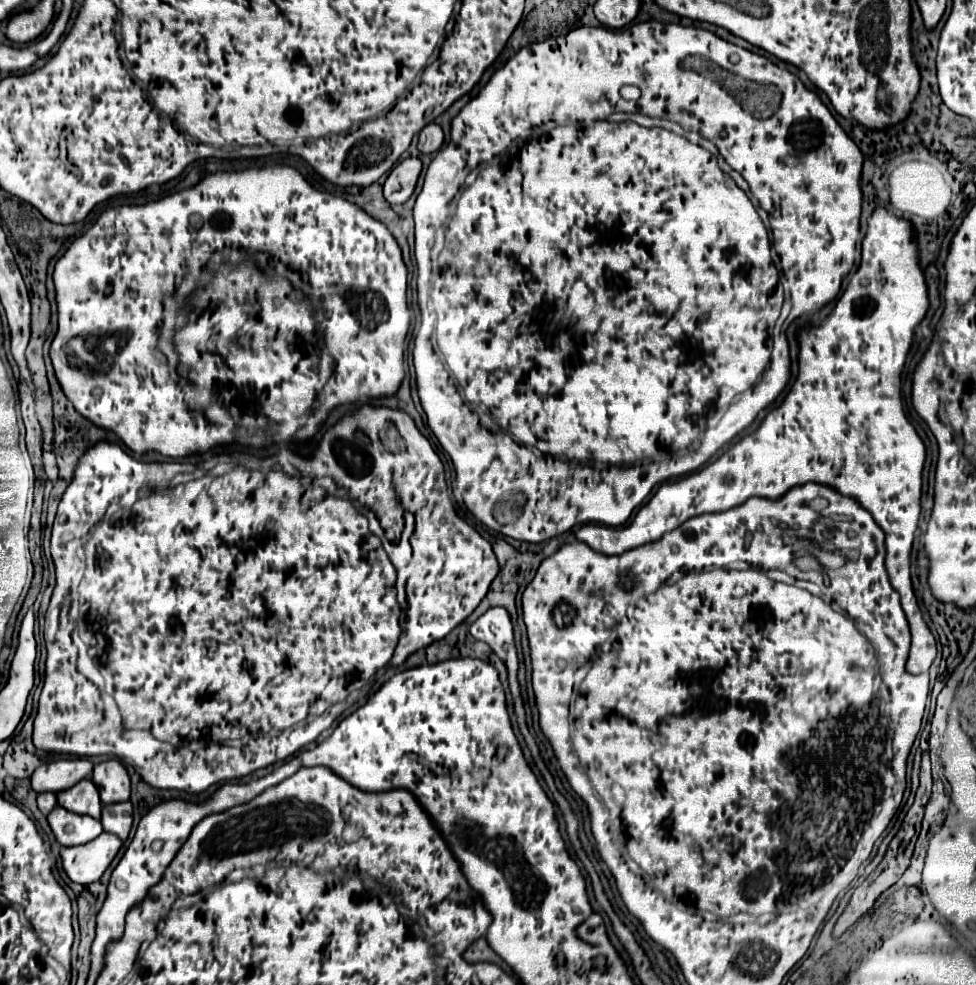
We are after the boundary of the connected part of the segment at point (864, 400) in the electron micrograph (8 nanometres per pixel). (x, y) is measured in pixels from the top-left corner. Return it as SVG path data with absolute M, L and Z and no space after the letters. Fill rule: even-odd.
M878 206L870 220L862 242L862 260L858 270L852 274L846 290L840 294L832 312L820 318L814 326L798 330L798 376L782 400L780 406L772 408L756 432L744 436L732 444L718 460L706 464L704 468L674 480L664 482L658 492L638 510L628 526L608 528L600 524L586 524L578 530L578 540L586 542L602 554L622 554L632 548L660 540L666 532L676 530L686 520L700 514L718 514L744 504L748 498L768 498L778 500L788 490L816 482L834 488L842 496L854 498L864 510L868 510L874 522L886 534L886 570L890 584L900 594L902 610L908 618L912 632L910 658L906 670L910 674L928 672L936 658L936 640L924 622L918 608L916 594L910 578L910 552L914 542L914 532L920 520L920 498L922 498L922 468L926 460L926 448L916 428L906 416L902 404L902 370L906 364L906 354L910 352L916 326L924 320L930 308L928 286L924 272L920 268L920 252L916 244L916 232L910 220L898 218L884 206Z

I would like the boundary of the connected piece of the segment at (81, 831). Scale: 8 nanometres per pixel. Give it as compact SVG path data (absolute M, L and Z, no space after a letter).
M56 806L48 814L48 822L50 822L50 828L60 846L86 844L102 834L100 820L96 820L92 816L80 816L80 814L68 812L60 806Z

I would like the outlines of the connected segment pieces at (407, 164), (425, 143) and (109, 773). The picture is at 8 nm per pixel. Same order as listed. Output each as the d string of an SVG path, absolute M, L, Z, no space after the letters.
M408 156L402 162L398 162L386 178L384 198L390 204L404 204L416 188L420 172L422 172L422 160L418 156Z
M428 124L422 128L420 132L420 140L418 140L418 150L424 152L424 154L430 154L430 152L436 152L440 150L444 142L444 132L438 124Z
M106 760L94 766L92 782L100 792L102 804L130 800L130 776L118 760Z

